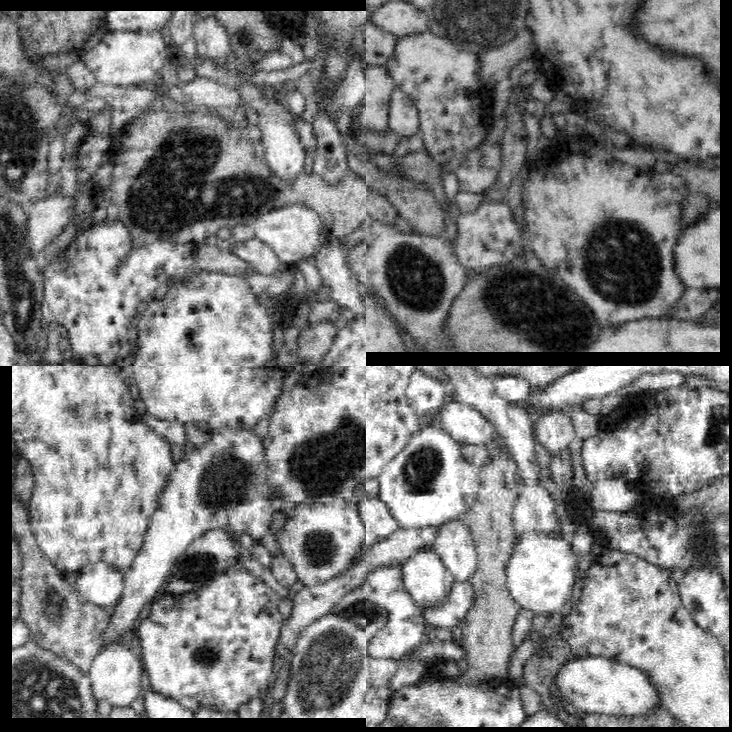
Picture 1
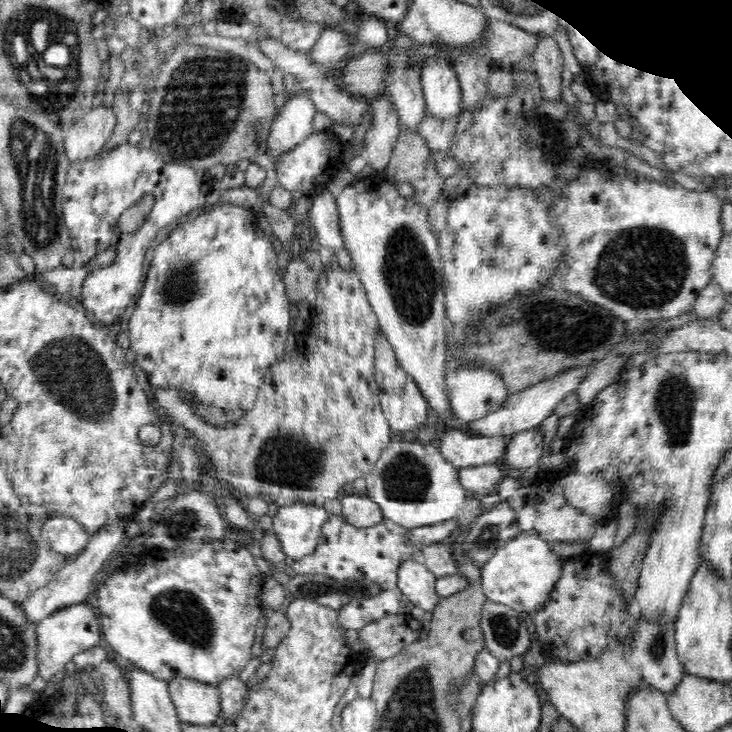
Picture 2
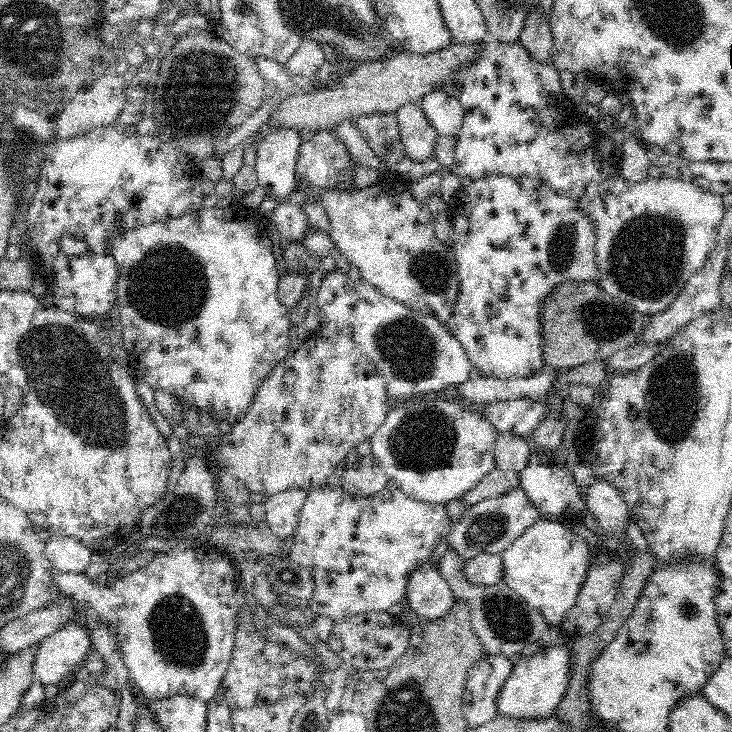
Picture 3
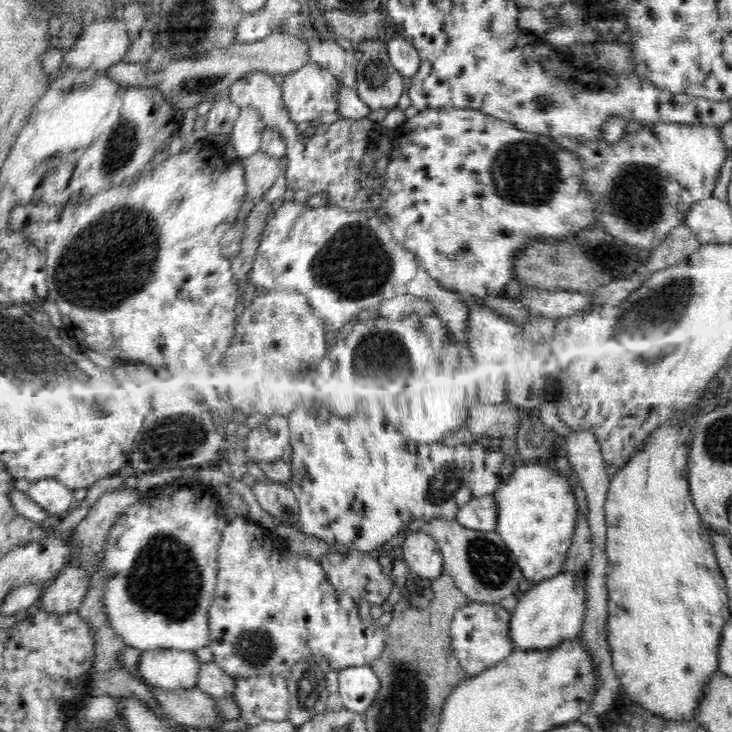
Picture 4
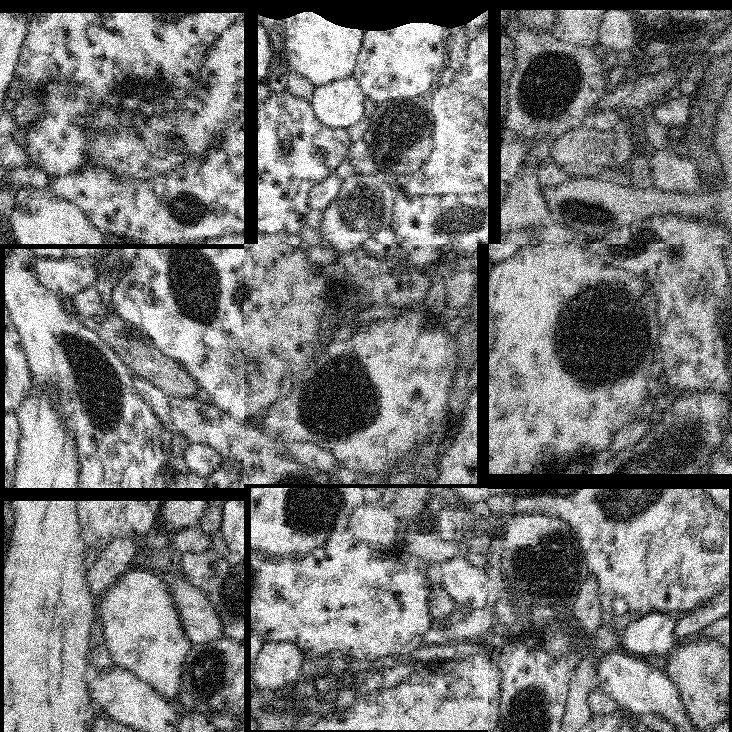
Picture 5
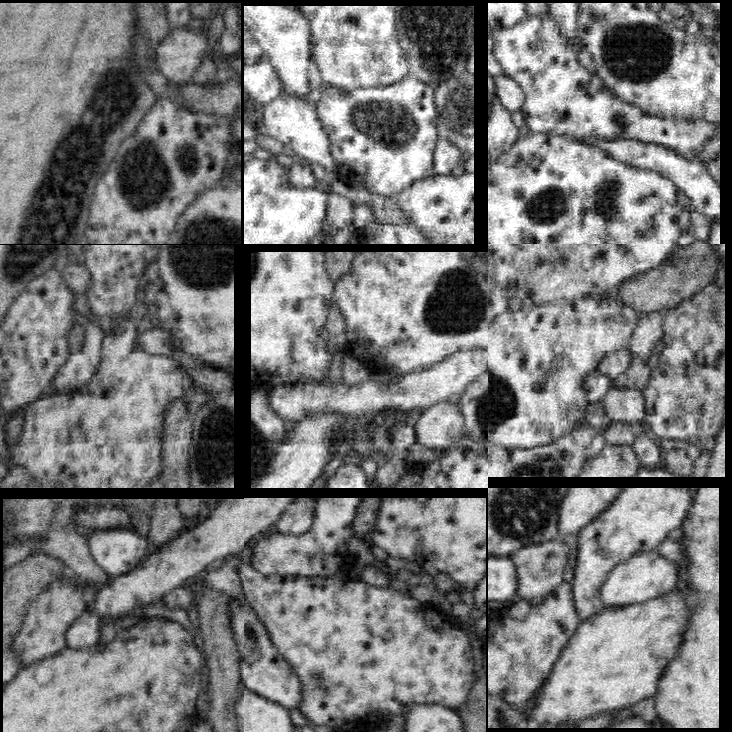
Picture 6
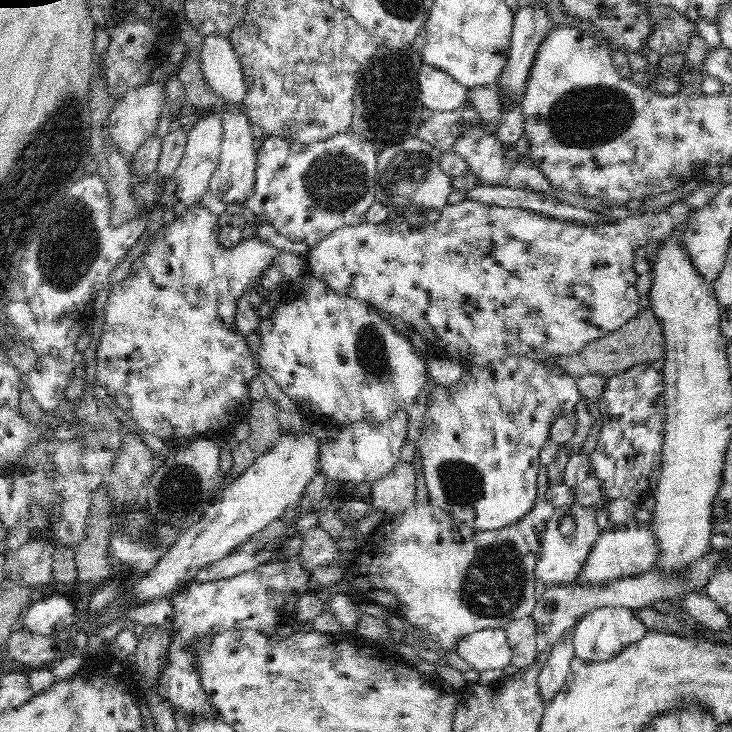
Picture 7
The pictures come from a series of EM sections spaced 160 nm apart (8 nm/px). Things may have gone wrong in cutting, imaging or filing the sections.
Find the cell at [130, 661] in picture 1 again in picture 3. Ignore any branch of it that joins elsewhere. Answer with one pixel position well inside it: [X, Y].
[66, 650]

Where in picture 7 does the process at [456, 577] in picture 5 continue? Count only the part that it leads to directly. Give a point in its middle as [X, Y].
[258, 599]

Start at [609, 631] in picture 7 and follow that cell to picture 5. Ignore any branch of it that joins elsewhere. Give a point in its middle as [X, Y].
[116, 691]

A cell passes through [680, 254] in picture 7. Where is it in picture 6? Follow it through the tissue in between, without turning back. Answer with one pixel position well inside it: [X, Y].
[706, 695]

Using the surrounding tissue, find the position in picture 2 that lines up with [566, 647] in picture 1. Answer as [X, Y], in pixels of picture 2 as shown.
[527, 640]

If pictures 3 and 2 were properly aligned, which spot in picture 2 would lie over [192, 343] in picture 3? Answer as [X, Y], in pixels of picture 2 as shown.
[203, 334]

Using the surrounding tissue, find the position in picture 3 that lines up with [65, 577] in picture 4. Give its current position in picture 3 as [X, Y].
[97, 637]

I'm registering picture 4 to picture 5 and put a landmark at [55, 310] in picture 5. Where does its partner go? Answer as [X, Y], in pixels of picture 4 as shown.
[704, 247]

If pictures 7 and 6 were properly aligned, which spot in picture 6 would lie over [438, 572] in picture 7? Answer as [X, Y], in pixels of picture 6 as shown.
[474, 510]

